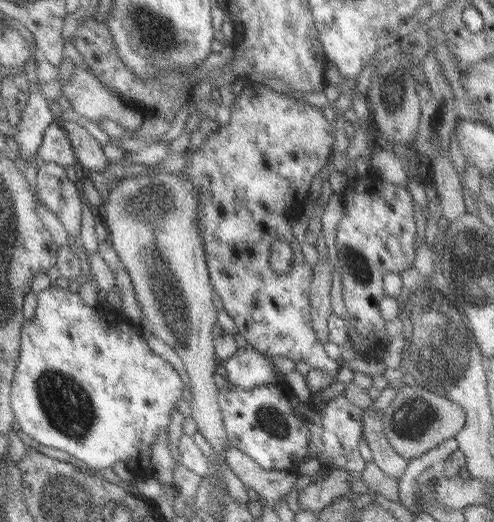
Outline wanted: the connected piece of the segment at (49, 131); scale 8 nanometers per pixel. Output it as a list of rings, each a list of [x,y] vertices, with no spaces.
[[[54,121],[44,130],[38,145],[36,158],[65,167],[74,164],[74,155],[65,133]]]

